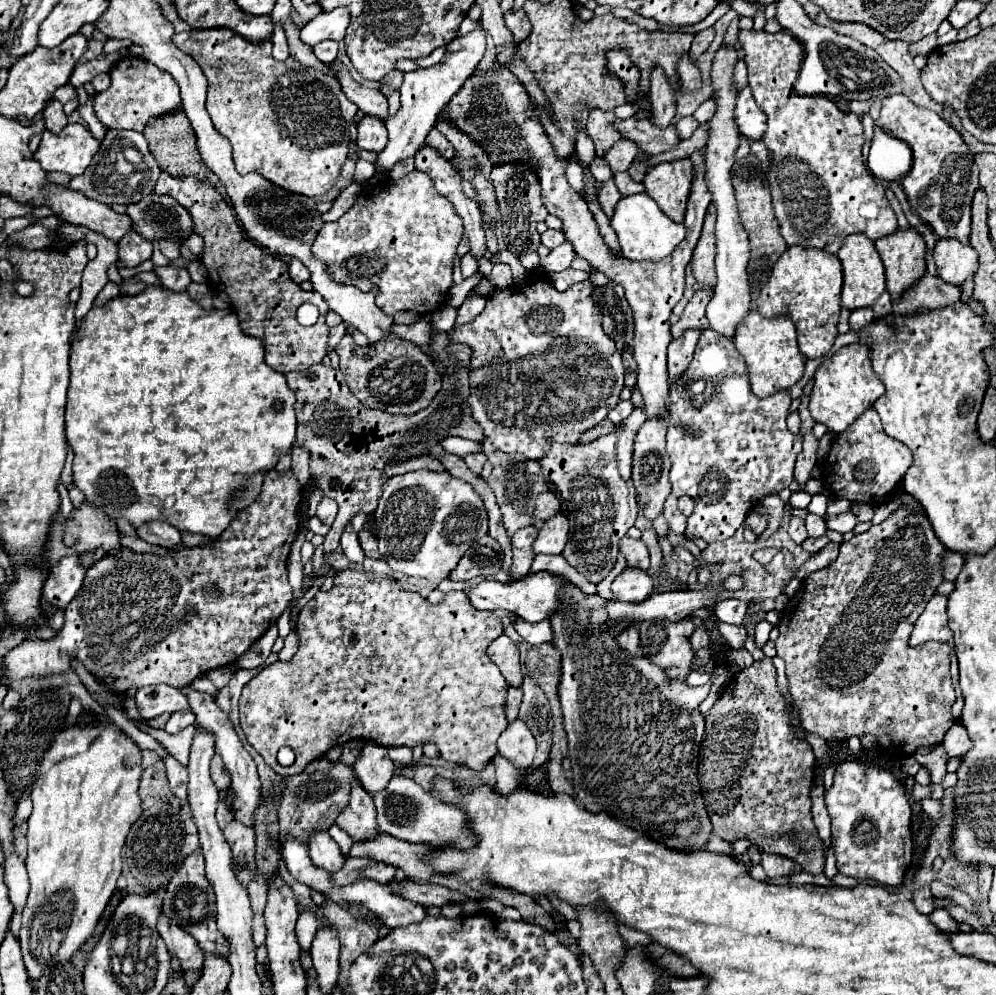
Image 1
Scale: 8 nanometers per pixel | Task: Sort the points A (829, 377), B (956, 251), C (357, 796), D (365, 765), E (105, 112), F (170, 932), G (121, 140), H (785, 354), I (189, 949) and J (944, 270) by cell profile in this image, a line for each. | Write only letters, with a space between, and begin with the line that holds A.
A
B J
C
D
E
F I
G
H

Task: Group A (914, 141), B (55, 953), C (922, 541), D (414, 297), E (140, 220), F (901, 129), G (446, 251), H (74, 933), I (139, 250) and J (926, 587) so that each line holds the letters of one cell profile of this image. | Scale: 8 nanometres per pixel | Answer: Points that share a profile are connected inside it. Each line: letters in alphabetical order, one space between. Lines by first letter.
A F
B H
C J
D G
E
I

